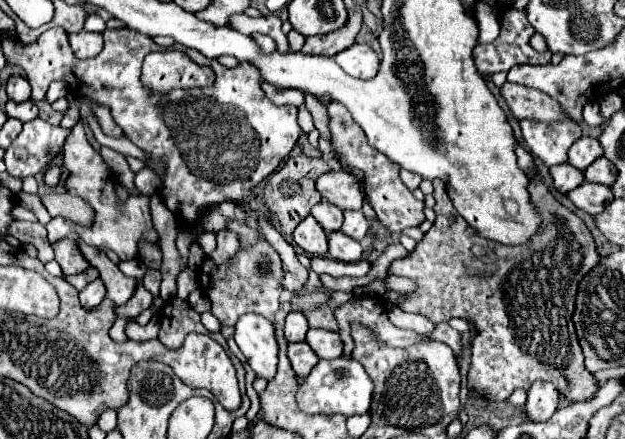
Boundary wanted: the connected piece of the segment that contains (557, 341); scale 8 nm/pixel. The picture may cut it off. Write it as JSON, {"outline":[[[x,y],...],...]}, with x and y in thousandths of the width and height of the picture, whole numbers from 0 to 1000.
{"outline":[[[858,392],[858,405],[848,410],[845,437],[854,474],[867,492],[867,519],[861,524],[861,538],[851,538],[851,547],[845,547],[842,556],[816,565],[765,538],[746,510],[746,501],[733,492],[714,437],[714,415],[694,410],[694,515],[653,583],[630,592],[624,610],[624,624],[659,633],[669,647],[669,661],[662,670],[653,670],[640,702],[650,711],[678,715],[694,738],[717,733],[720,724],[742,724],[765,747],[765,765],[755,779],[749,884],[771,893],[784,911],[813,911],[813,902],[826,884],[845,888],[858,866],[883,870],[893,893],[902,897],[912,916],[944,911],[954,897],[957,879],[950,856],[934,838],[934,806],[918,756],[915,711],[925,642],[938,620],[944,620],[944,610],[957,601],[960,583],[938,510],[877,437],[864,392]]]}

